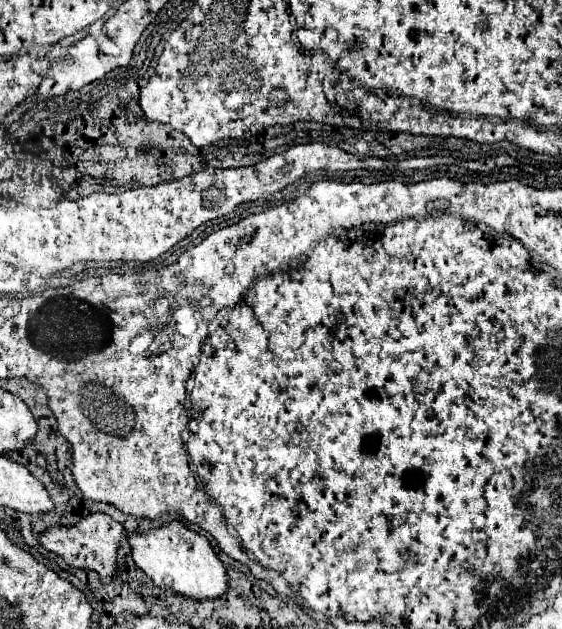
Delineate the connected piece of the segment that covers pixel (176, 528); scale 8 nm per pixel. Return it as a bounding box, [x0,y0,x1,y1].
[128,522,228,600]

